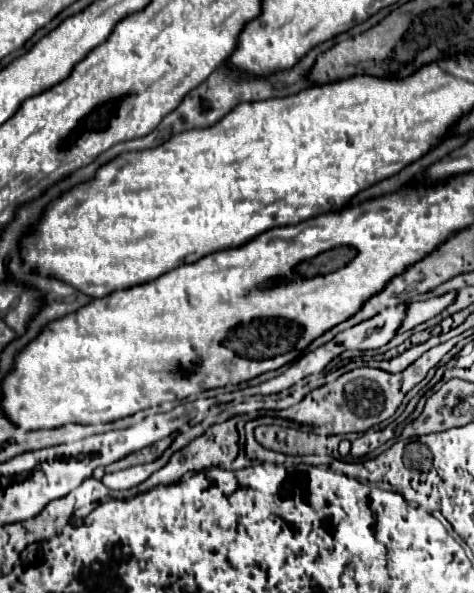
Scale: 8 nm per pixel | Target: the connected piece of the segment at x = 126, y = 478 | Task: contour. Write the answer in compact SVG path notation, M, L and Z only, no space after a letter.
M165 452L161 458L157 458L155 462L149 462L149 464L141 464L141 466L133 466L133 468L127 468L127 470L121 470L121 472L113 472L113 474L105 474L103 476L103 484L111 490L127 490L127 488L133 488L141 482L145 482L153 472L157 472L159 468L163 468L169 460L169 454L171 452Z

